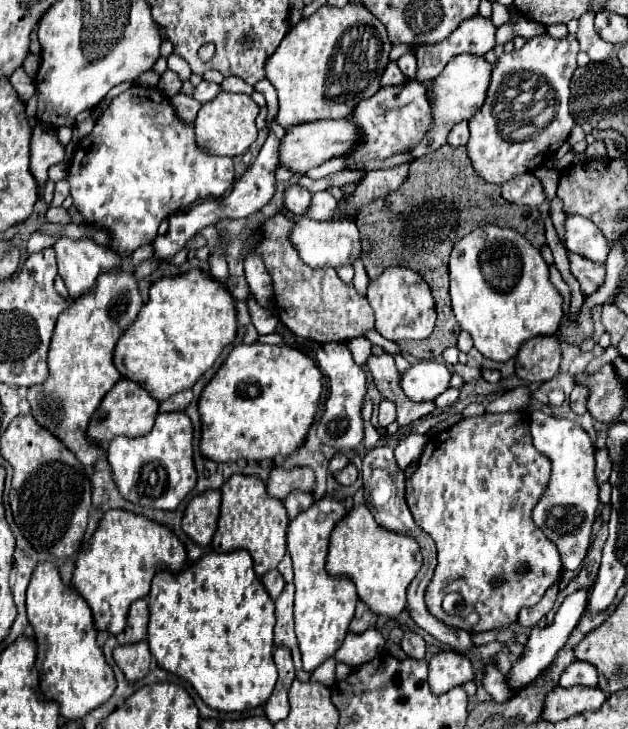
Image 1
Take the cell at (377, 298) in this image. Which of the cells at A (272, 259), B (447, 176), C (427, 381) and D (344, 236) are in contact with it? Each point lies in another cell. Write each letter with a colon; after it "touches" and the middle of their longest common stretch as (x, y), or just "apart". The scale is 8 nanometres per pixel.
A: touches (371, 309)
B: touches (430, 292)
C: apart
D: apart

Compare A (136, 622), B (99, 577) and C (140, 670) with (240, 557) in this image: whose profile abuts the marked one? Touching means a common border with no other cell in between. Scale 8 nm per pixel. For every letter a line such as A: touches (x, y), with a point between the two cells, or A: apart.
A: touches (148, 619)
B: touches (157, 572)
C: touches (150, 651)

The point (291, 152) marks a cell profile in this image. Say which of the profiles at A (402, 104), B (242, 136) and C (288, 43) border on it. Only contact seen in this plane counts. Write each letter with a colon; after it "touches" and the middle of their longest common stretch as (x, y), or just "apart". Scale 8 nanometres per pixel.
A: touches (360, 135)
B: apart
C: touches (317, 120)

